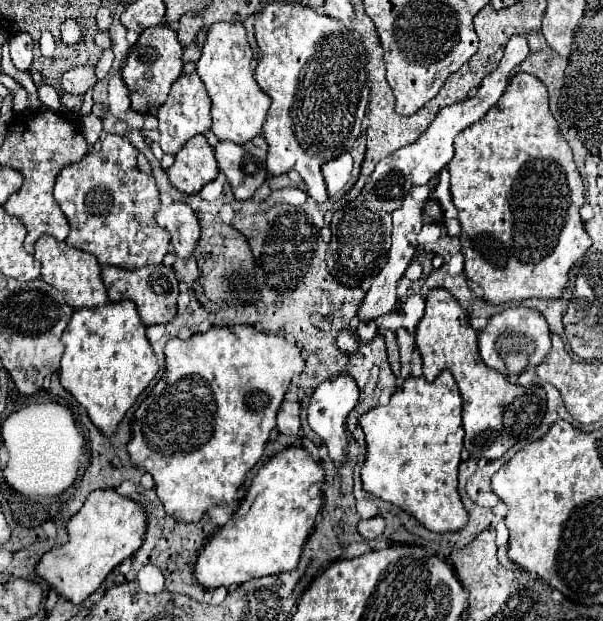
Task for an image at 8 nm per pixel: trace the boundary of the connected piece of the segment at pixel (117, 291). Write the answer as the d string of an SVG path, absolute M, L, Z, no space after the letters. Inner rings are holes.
M158 264L158 266L146 266L142 270L132 272L132 270L122 270L122 268L116 268L116 266L106 266L106 268L102 268L102 282L108 290L110 302L132 300L136 304L144 326L168 324L176 316L178 280L176 280L174 268Z

